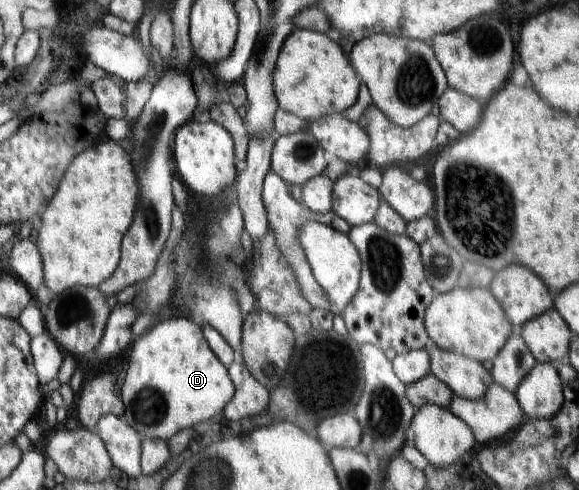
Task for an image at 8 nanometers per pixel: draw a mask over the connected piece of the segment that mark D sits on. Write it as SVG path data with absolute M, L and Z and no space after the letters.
M173 316L152 326L146 334L135 338L131 345L129 369L122 384L125 403L124 421L134 427L144 438L167 440L182 428L192 428L212 416L232 400L235 388L228 369L216 358L204 338L201 326L194 319Z

